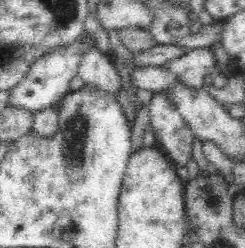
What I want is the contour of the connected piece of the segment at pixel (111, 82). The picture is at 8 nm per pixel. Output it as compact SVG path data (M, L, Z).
M96 45L91 46L77 68L77 74L85 83L90 83L98 89L112 91L118 94L122 85L121 76L111 62L111 56L104 54Z

